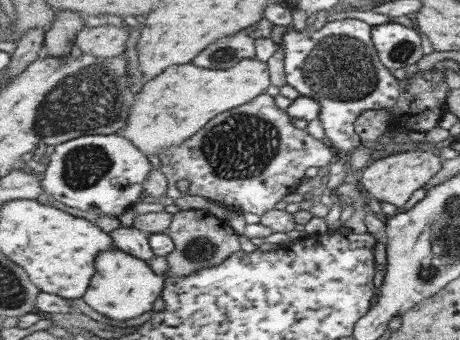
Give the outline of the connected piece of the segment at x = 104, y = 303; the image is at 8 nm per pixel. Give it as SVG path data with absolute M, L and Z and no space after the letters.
M116 249L102 253L97 259L97 271L83 301L93 310L114 321L130 321L154 309L154 303L165 290L165 275L156 275L148 262Z

